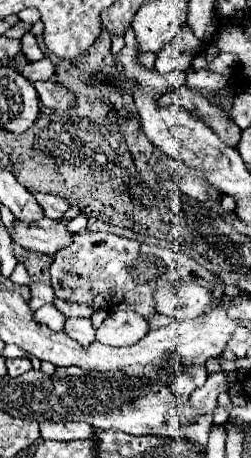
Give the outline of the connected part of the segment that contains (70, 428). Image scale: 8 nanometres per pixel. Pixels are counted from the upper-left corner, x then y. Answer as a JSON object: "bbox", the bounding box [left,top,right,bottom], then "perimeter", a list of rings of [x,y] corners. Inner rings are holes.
{"bbox":[40,421,92,441],"perimeter":[[[54,421],[40,423],[40,439],[44,441],[74,441],[88,439],[90,435],[92,427],[86,423],[54,423]]]}

